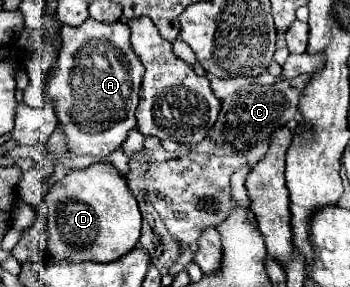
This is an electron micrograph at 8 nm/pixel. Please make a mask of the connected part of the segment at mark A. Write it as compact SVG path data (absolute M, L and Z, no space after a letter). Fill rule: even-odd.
M87 18L81 26L63 26L61 28L63 48L57 58L57 70L51 80L47 80L47 96L55 102L59 124L67 134L67 148L73 154L91 154L91 156L107 156L115 148L123 144L127 132L135 128L135 108L139 102L139 88L143 82L145 68L141 58L135 54L131 46L131 30L123 22L103 24L93 18Z

